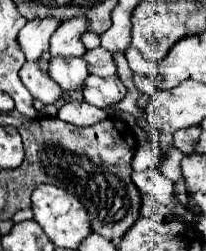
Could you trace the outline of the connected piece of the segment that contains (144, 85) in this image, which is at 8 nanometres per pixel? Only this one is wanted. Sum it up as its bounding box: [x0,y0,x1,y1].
[133,73,157,95]

